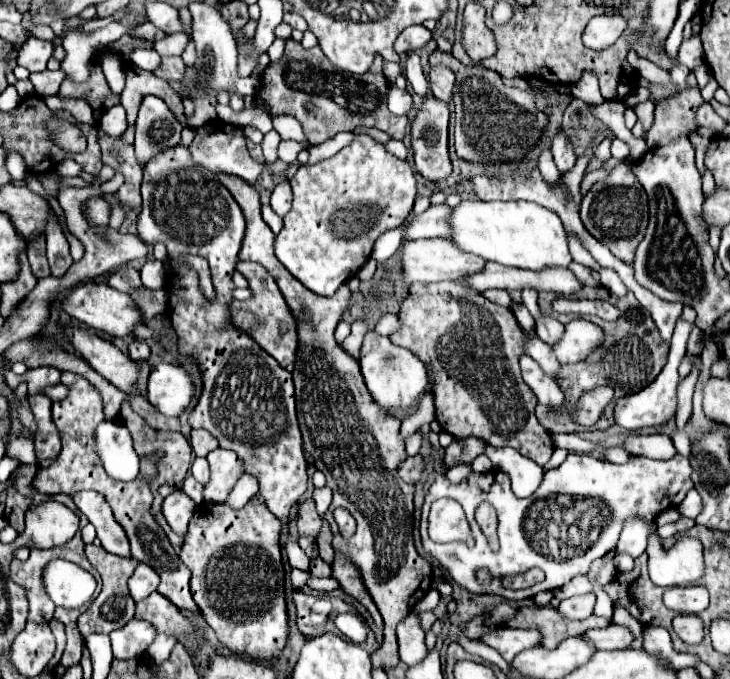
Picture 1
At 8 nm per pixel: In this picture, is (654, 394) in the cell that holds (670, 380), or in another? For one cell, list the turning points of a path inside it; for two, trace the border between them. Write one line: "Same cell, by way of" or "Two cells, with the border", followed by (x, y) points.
Same cell, by way of (654, 392)

